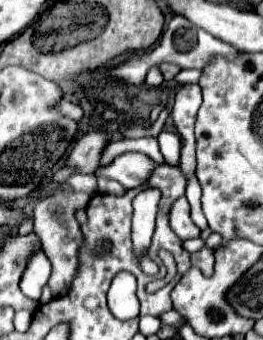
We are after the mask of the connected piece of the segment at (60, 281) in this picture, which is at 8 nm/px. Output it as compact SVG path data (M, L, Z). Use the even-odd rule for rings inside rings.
M58 189L56 193L40 199L34 205L34 231L42 243L42 249L46 253L46 257L52 263L52 275L48 279L48 287L52 291L52 297L62 297L70 291L72 281L78 275L80 269L80 245L84 245L84 235L80 229L80 223L76 221L76 211L84 209L88 203L90 195L82 193L82 191L72 191L72 189Z

